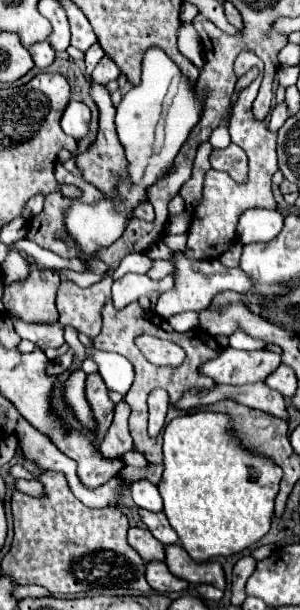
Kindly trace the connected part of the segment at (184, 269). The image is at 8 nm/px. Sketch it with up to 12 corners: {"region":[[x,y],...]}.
{"region":[[163,240],[145,252],[171,260],[175,288],[157,314],[203,312],[223,290],[247,290],[247,274],[215,260],[169,252]]}

